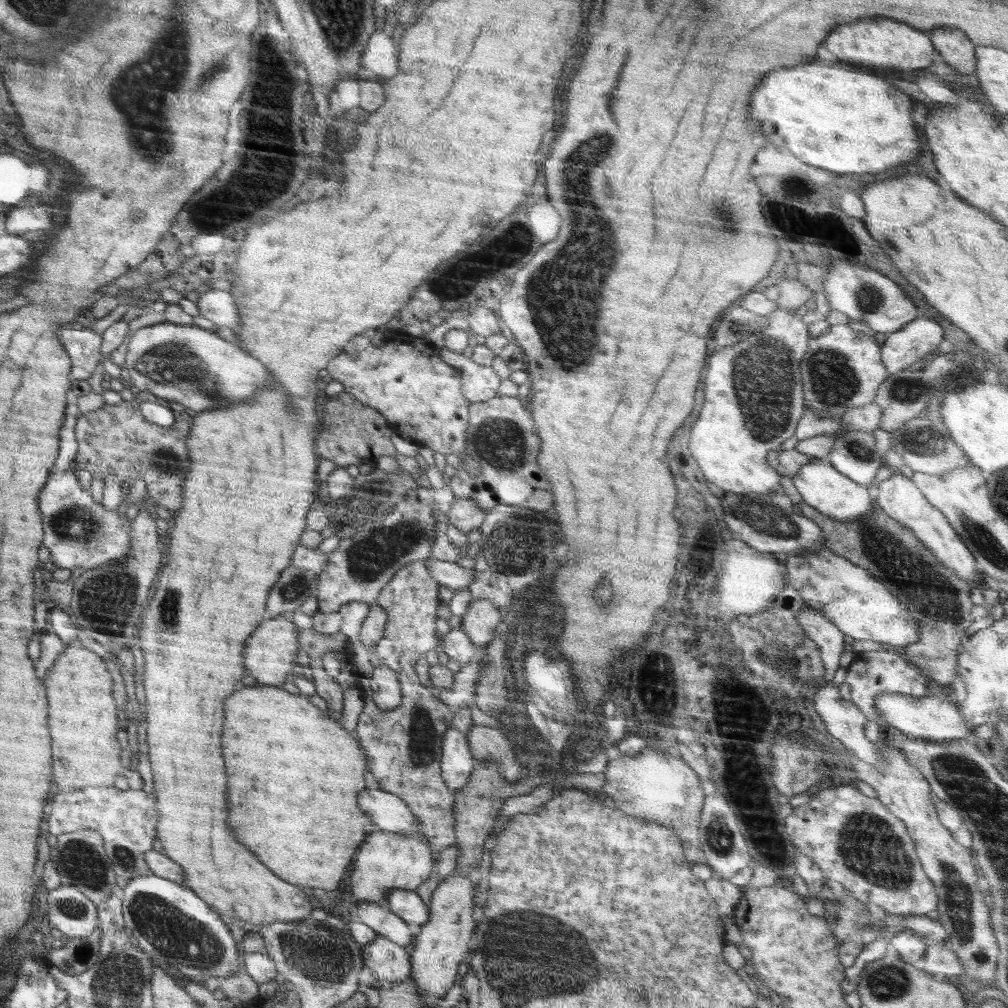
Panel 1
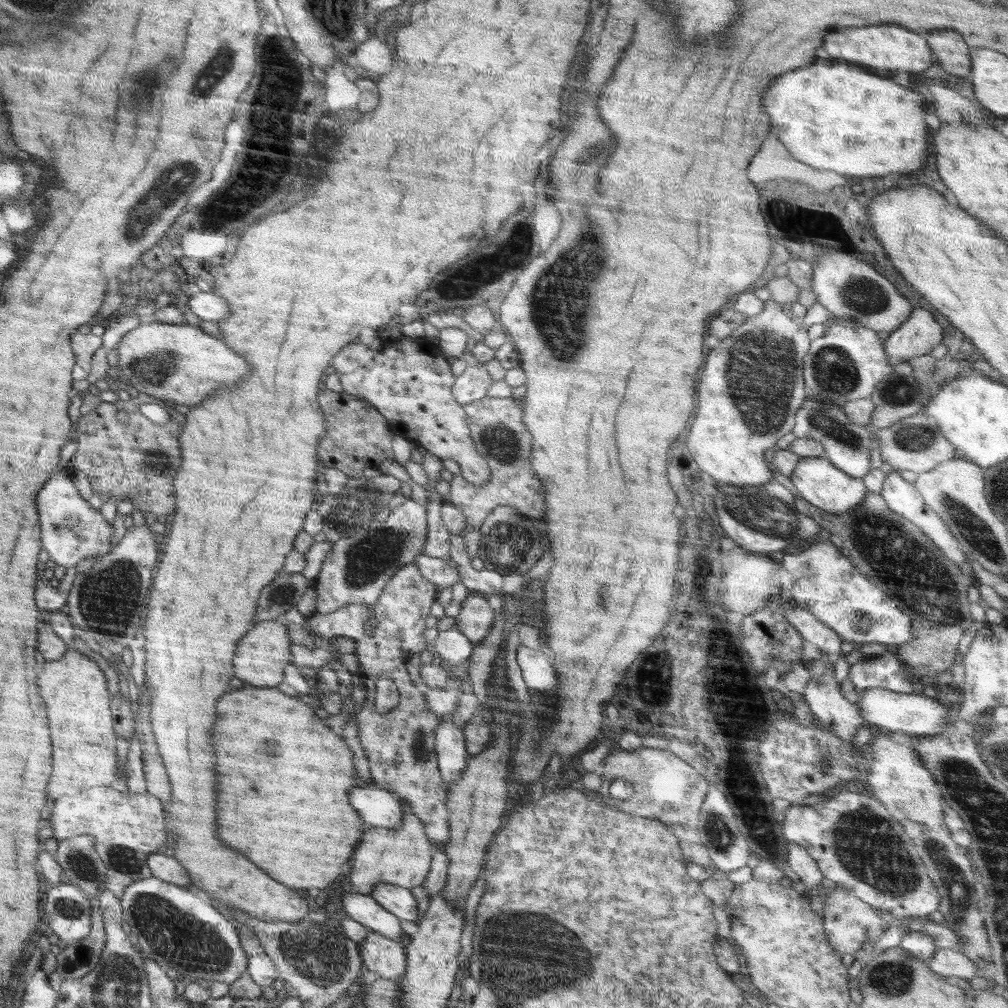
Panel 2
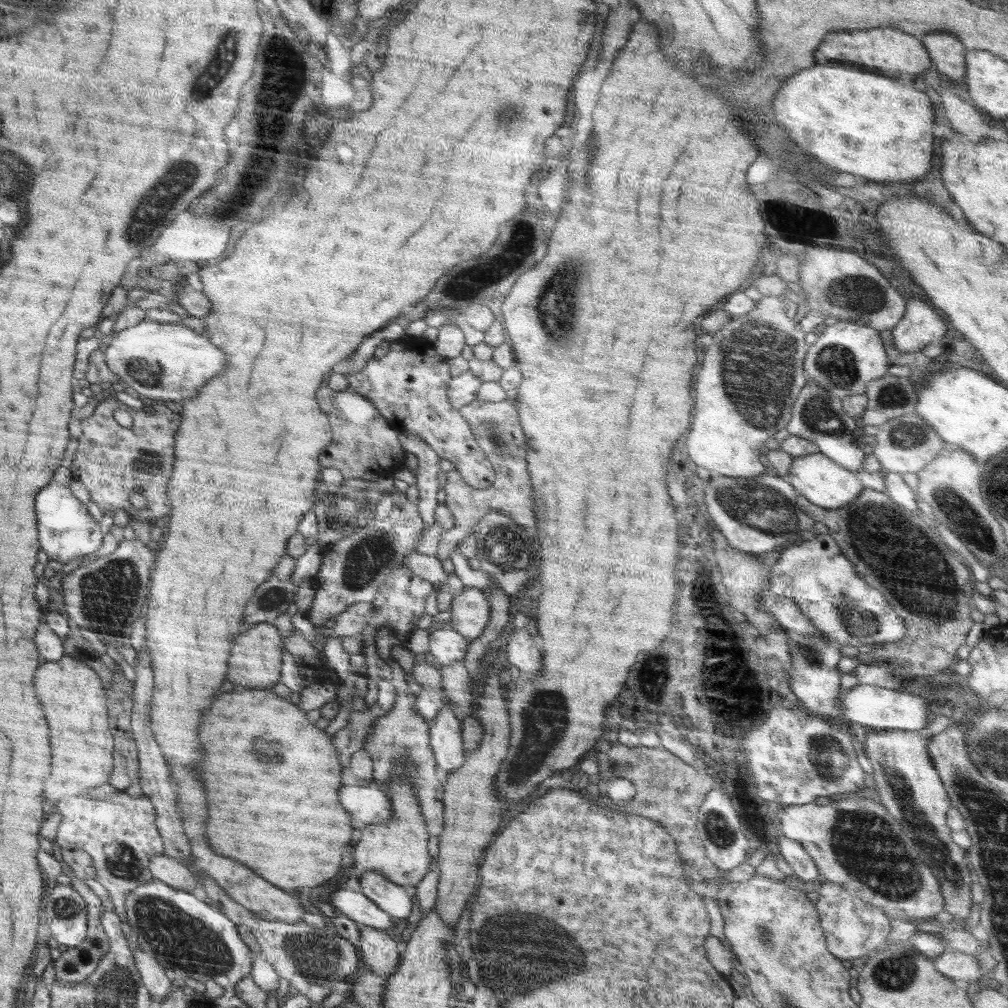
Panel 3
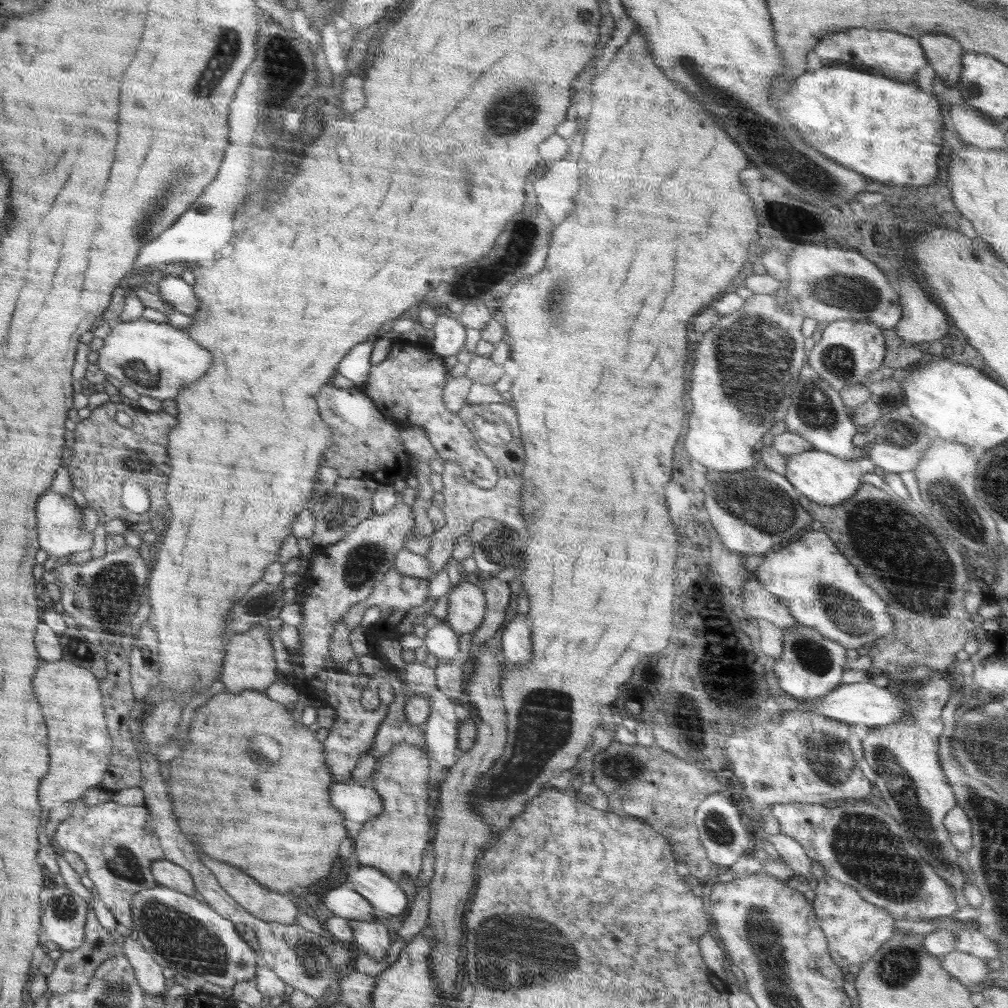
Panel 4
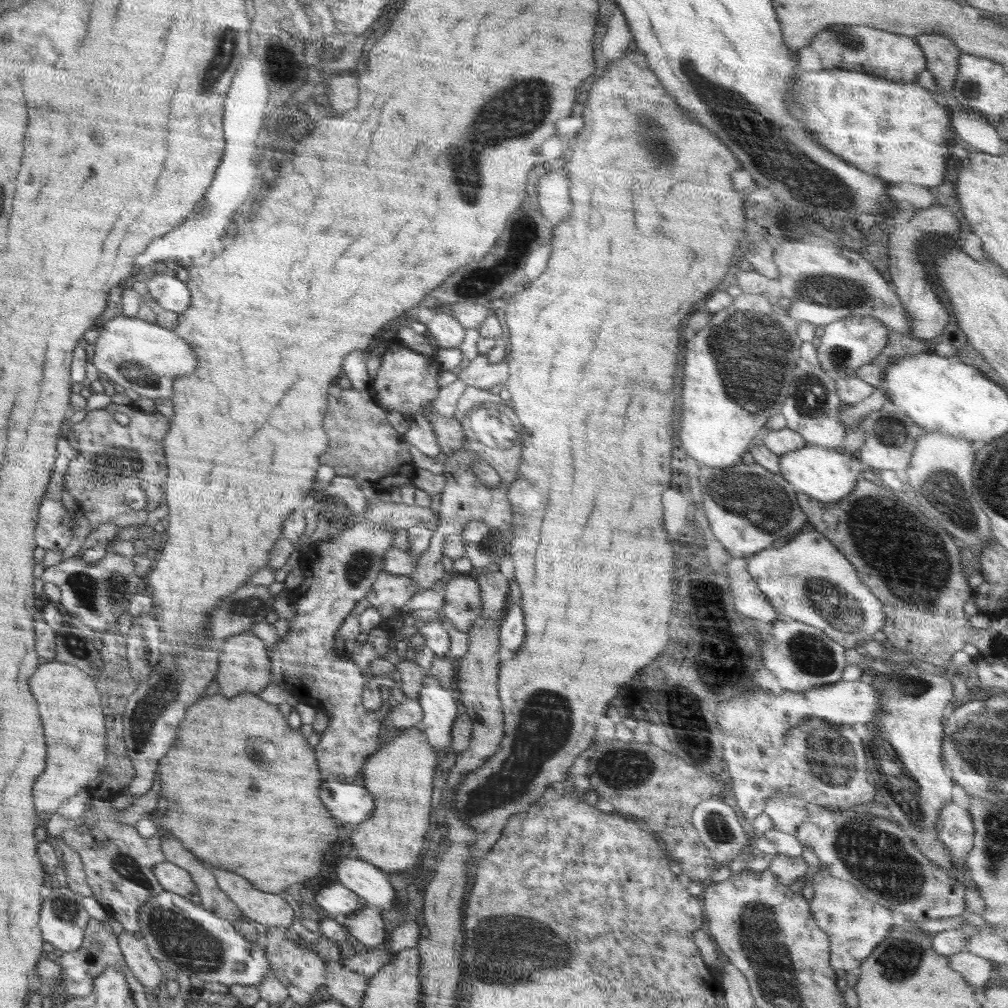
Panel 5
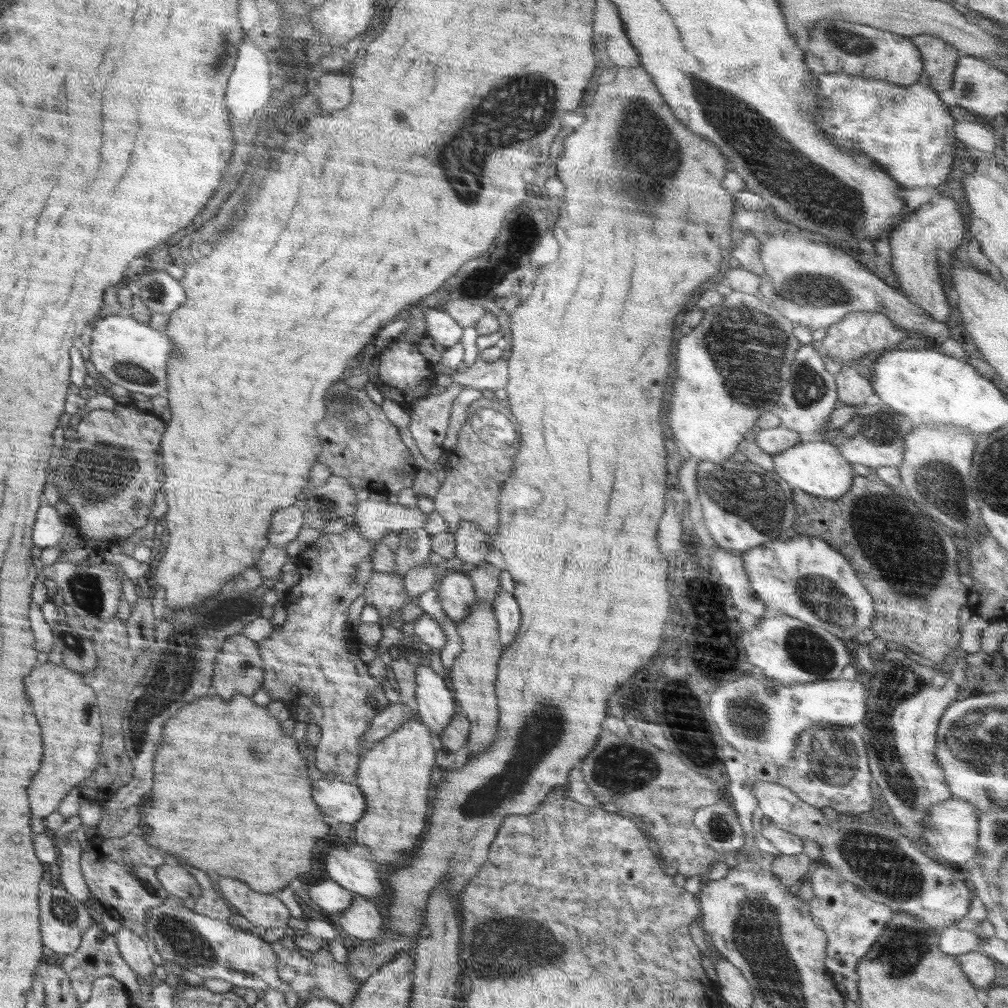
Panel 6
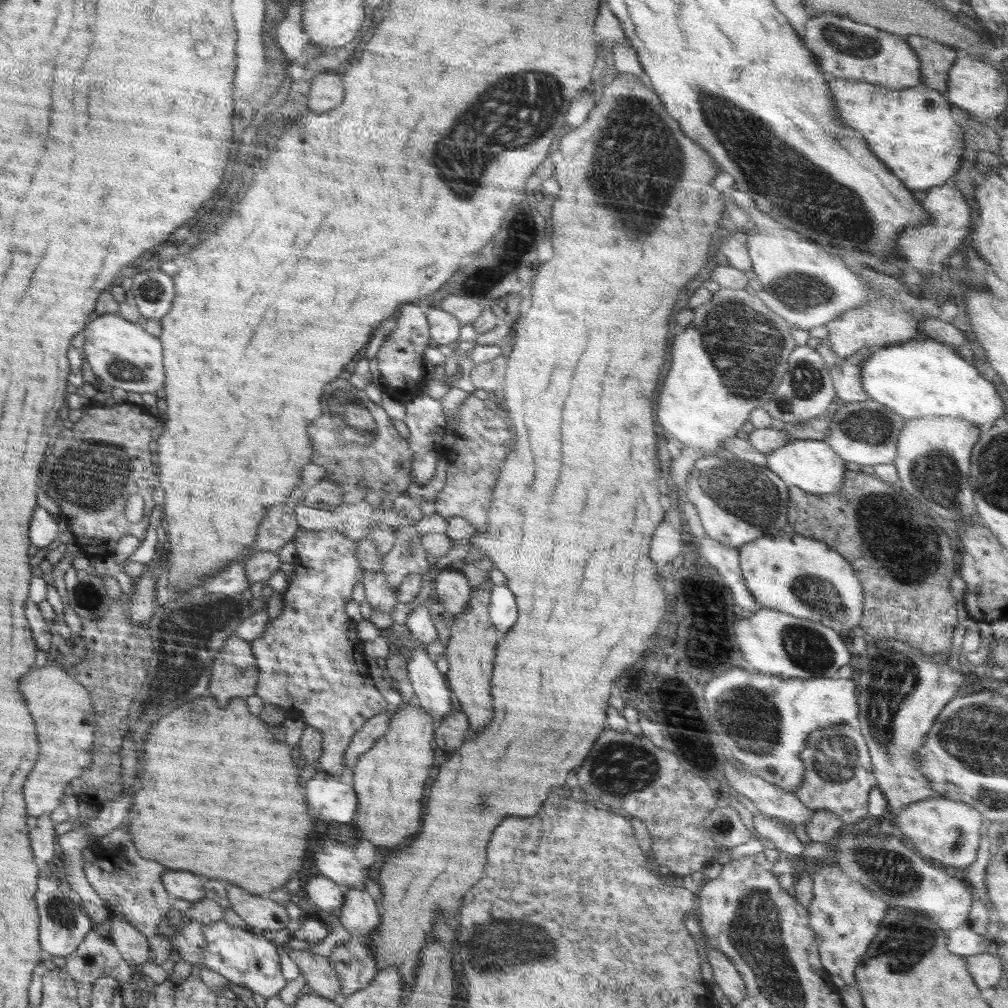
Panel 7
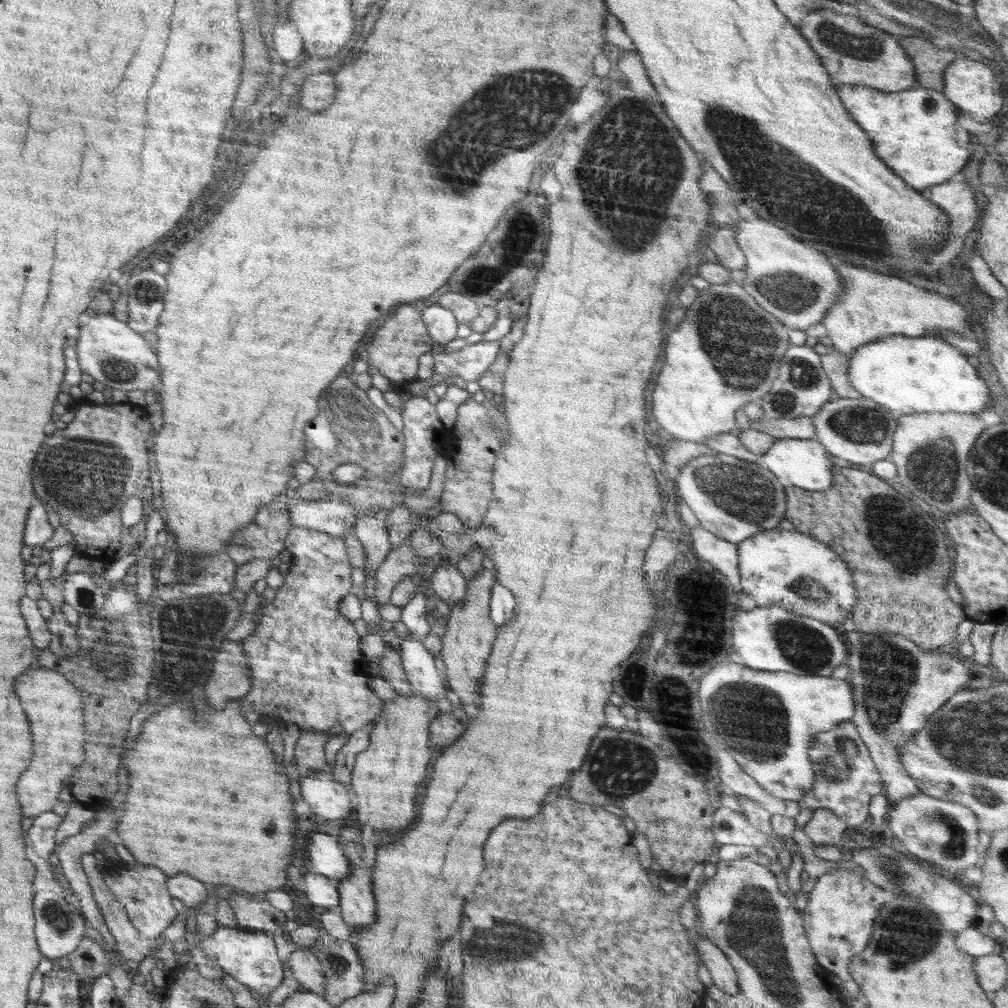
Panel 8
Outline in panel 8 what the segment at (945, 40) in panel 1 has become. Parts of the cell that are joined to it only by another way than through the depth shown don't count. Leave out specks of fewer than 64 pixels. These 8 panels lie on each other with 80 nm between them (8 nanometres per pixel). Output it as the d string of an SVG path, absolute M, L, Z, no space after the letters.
M920 36L902 37L900 45L913 62L916 80L914 86L943 92L943 72L956 60L956 49L938 49L932 42Z

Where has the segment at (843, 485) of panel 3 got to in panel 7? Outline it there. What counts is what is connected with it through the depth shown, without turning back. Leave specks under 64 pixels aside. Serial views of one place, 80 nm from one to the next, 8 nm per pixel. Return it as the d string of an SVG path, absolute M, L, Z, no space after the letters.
M792 439L766 455L766 467L788 486L797 486L810 494L831 495L843 486L845 460L825 440Z

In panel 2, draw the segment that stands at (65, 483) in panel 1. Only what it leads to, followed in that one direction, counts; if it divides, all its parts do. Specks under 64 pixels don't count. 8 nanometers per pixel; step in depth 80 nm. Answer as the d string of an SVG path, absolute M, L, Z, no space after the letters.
M63 471L40 490L40 526L44 526L44 550L50 554L50 564L71 567L80 560L98 560L90 558L94 554L104 556L108 554L108 544L112 538L112 528L102 513L98 514L86 500L78 496L78 489L74 488L74 478L70 471Z

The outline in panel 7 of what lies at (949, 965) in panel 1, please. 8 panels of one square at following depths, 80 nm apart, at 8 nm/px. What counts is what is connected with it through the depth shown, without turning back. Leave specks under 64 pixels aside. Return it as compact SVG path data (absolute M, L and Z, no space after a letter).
M987 952L970 955L966 956L966 962L968 962L968 972L972 974L972 978L980 990L995 988L998 987L998 984L1002 984L1004 973L1002 960L998 955L993 956Z

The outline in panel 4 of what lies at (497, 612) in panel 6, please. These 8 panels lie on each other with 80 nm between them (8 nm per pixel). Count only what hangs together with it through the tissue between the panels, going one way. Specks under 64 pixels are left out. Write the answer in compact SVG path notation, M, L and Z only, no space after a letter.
M518 613L502 632L502 654L507 664L518 665L532 658L530 630L524 624L524 616Z

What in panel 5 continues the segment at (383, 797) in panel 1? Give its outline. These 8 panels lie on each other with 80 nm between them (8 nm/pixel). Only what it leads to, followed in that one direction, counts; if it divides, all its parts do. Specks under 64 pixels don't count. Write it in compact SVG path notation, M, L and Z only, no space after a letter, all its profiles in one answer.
M324 782L320 786L320 800L332 816L342 822L361 823L375 809L372 795L362 782Z

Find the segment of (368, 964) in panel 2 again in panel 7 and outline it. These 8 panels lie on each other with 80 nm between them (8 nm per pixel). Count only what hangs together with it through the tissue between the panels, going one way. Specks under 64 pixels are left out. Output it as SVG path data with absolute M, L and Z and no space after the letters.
M347 887L338 920L350 934L365 937L380 925L381 916L374 898L366 889Z

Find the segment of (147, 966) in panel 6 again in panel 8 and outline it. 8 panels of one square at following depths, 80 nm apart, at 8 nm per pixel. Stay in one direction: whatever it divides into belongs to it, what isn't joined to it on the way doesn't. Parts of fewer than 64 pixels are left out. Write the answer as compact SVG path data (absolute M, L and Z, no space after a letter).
M93 853L83 854L80 859L91 885L92 896L104 916L104 923L116 941L115 950L120 952L123 960L141 962L149 956L150 939L142 937L129 922L125 906L116 900L112 891L106 886L102 870L96 865Z

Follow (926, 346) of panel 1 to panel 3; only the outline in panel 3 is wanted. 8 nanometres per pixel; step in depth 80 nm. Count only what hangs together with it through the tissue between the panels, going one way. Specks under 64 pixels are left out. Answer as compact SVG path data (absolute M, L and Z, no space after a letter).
M909 294L906 300L904 316L891 330L894 342L890 349L915 353L931 342L938 343L947 329L936 310L920 298L910 298Z

